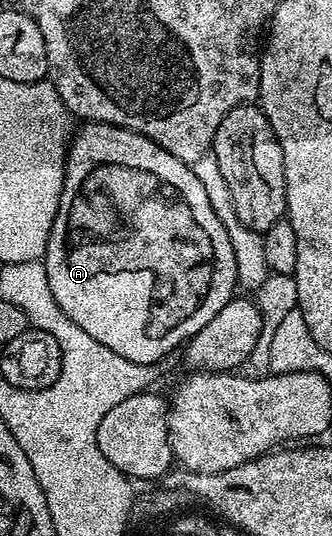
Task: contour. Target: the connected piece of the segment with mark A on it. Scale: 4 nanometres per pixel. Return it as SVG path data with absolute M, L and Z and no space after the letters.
M91 122L83 127L86 128L79 135L77 132L71 138L66 153L66 172L60 193L60 205L44 256L48 285L52 285L52 297L56 297L60 309L64 309L64 313L68 313L68 317L72 317L72 321L76 321L76 325L84 329L84 333L96 337L100 345L108 345L112 353L120 353L120 357L128 357L128 361L133 363L158 363L169 351L174 351L177 347L179 350L187 339L200 333L200 329L204 329L204 325L208 325L208 321L212 321L212 317L216 317L216 313L220 313L220 309L224 309L224 305L228 305L235 298L238 281L236 253L191 164L180 161L180 157L172 157L168 149L156 145L156 141L132 129L124 129L111 123Z

